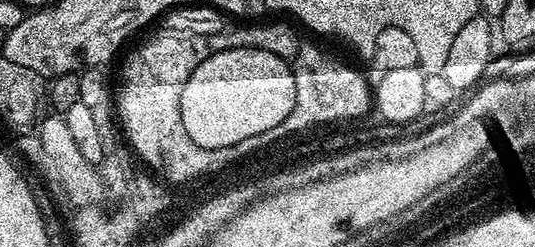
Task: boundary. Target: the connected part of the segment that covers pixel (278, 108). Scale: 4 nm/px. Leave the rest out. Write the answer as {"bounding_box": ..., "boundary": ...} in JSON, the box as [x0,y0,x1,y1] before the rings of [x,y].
{"bounding_box":[182,50,296,148],"boundary":[[[213,50],[190,74],[182,90],[182,126],[203,148],[229,148],[256,134],[266,134],[294,110],[296,83],[287,59],[267,50]]]}

